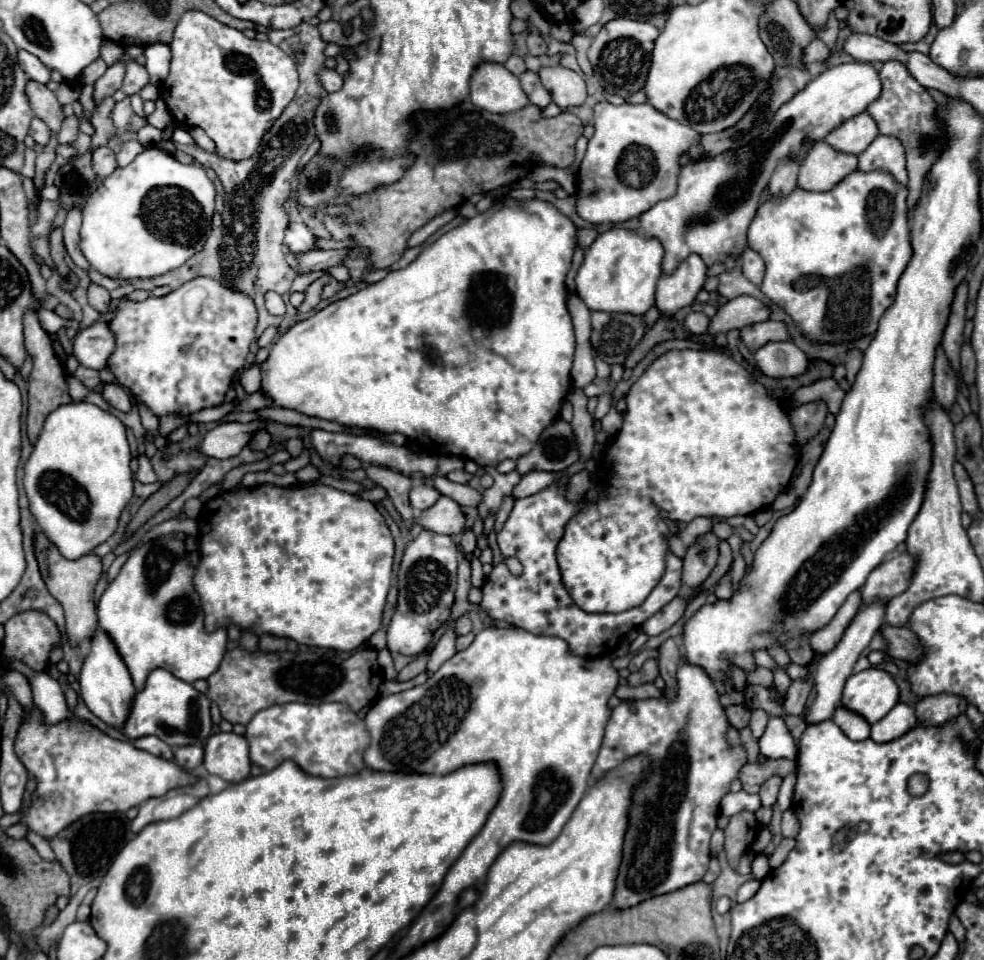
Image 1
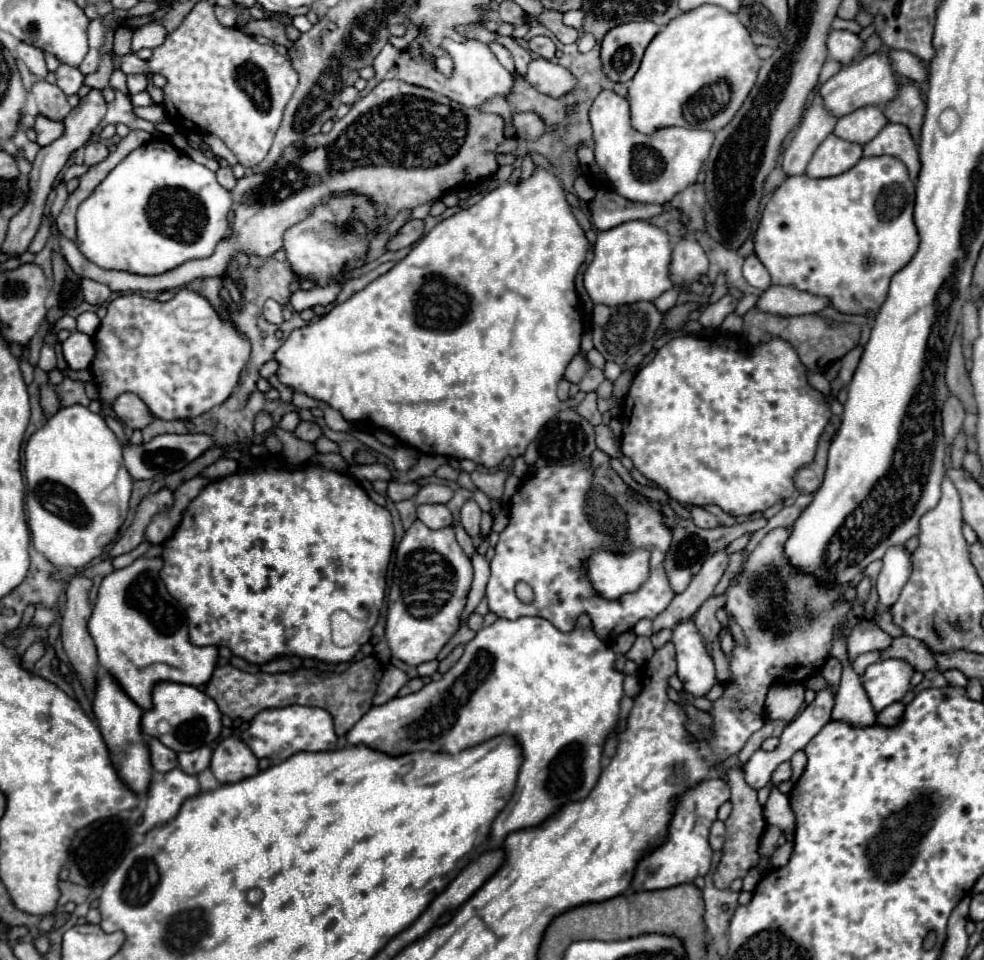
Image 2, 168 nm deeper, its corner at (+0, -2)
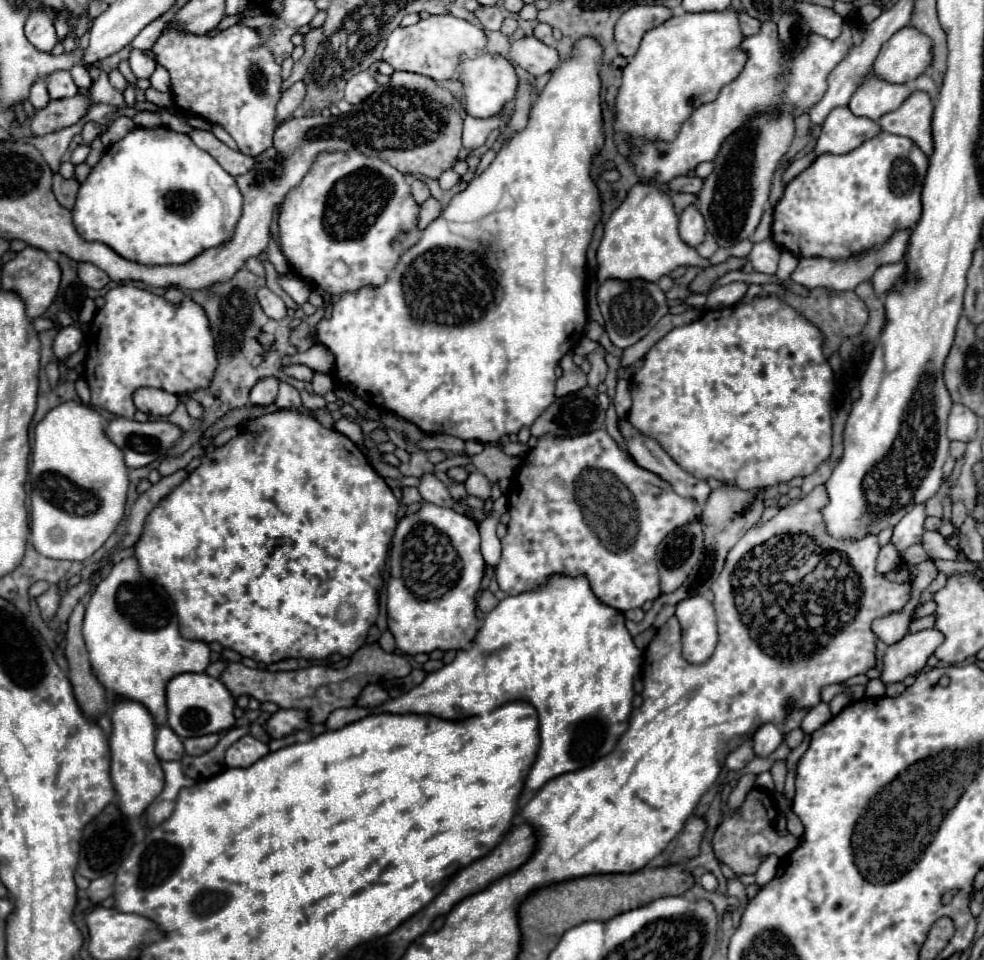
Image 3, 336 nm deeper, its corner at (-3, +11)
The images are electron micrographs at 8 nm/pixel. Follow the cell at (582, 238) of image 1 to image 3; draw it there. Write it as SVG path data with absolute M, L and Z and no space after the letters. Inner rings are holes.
M676 177L668 183L670 193L698 193L702 187L702 179L698 177Z

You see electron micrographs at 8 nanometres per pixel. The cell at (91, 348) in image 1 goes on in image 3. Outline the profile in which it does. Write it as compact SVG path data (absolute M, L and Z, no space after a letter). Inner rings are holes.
M70 325L70 327L64 327L58 337L54 339L54 353L58 359L66 359L70 353L76 353L80 349L84 341L84 333L80 327L76 325Z

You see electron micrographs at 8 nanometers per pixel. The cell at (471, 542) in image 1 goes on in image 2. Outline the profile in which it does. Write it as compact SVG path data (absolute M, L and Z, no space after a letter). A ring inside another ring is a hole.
M471 498L463 504L461 508L461 524L465 526L465 530L475 538L479 534L479 520L481 520L481 508L477 506L477 502Z

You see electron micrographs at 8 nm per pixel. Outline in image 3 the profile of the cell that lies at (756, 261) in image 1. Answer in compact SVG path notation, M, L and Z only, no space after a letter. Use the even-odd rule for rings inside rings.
M766 239L762 243L756 243L748 255L754 271L774 275L778 269L778 259L780 259L780 249L774 245L772 239Z

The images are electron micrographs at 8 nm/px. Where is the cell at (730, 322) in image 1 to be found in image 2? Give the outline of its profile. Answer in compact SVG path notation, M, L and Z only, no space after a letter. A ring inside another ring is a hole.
M771 286L763 292L757 308L769 314L779 316L801 316L801 314L815 314L829 306L831 300L827 296L815 296L795 286Z

